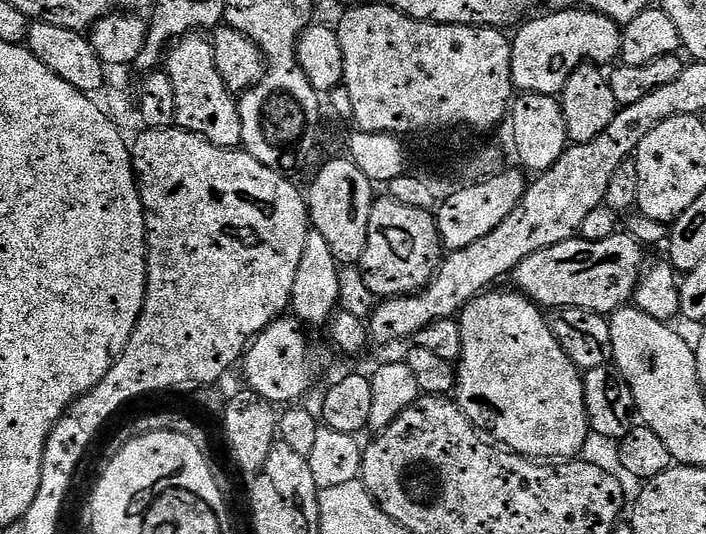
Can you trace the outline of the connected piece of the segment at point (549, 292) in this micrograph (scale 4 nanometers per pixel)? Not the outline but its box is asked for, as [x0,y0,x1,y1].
[510,230,646,317]

